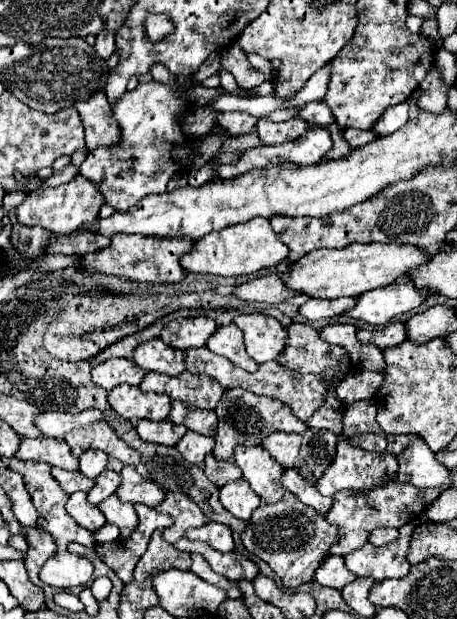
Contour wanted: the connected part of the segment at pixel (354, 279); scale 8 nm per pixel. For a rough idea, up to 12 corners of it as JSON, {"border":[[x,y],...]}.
{"border":[[412,245],[318,249],[284,285],[318,299],[386,287],[428,259]]}

